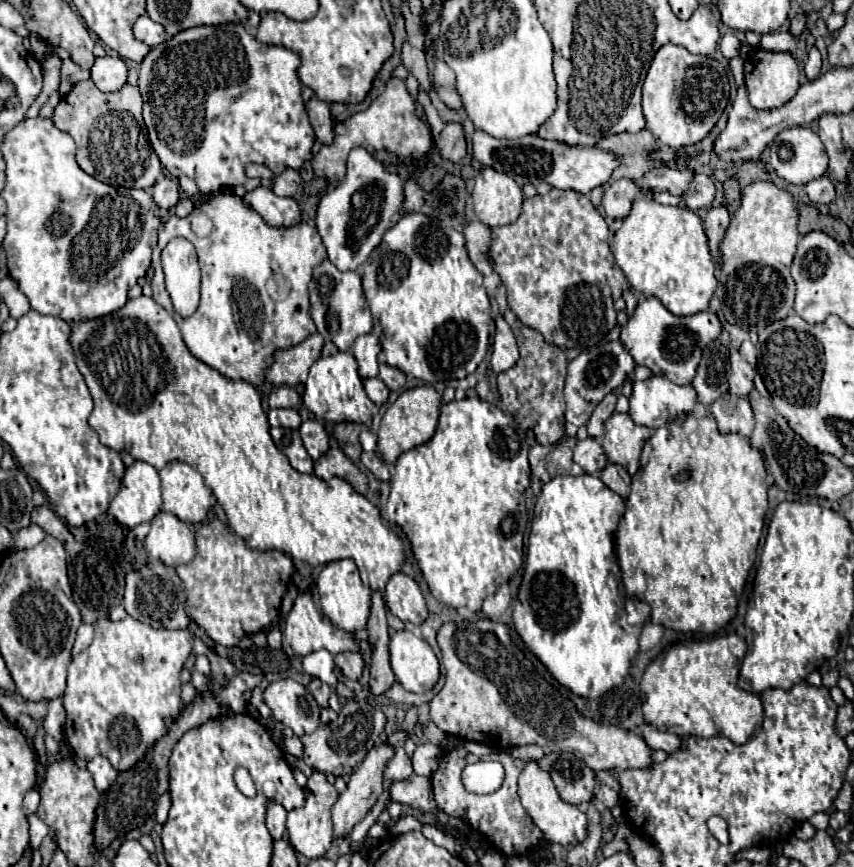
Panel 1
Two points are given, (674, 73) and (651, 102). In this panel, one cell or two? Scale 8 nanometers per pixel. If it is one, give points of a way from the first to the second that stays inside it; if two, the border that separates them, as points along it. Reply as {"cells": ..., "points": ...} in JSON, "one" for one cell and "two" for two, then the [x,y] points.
{"cells":"one","points":[[669,82]]}

